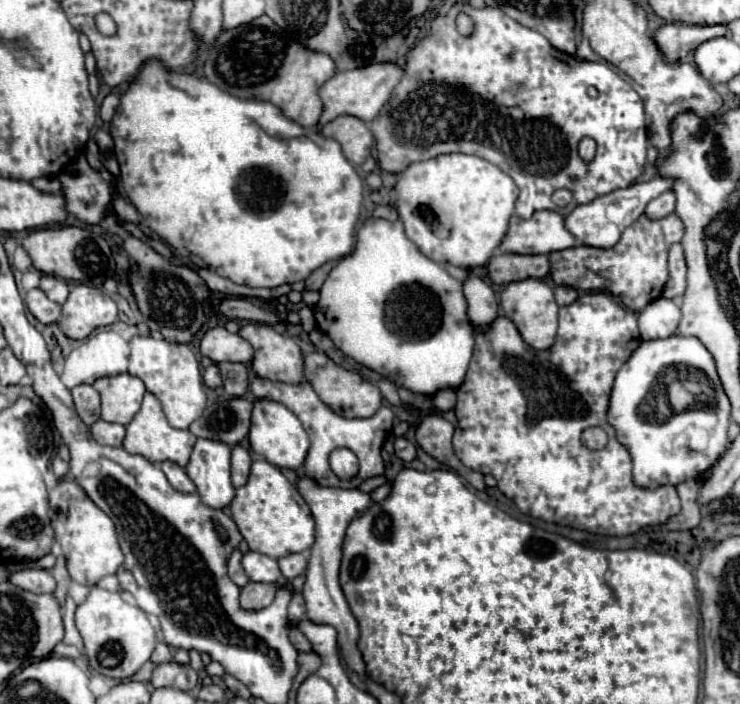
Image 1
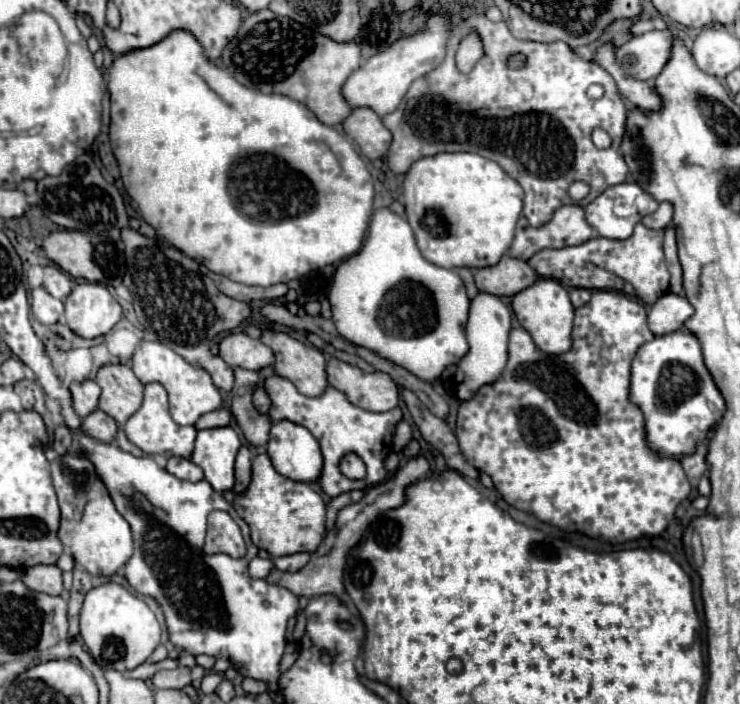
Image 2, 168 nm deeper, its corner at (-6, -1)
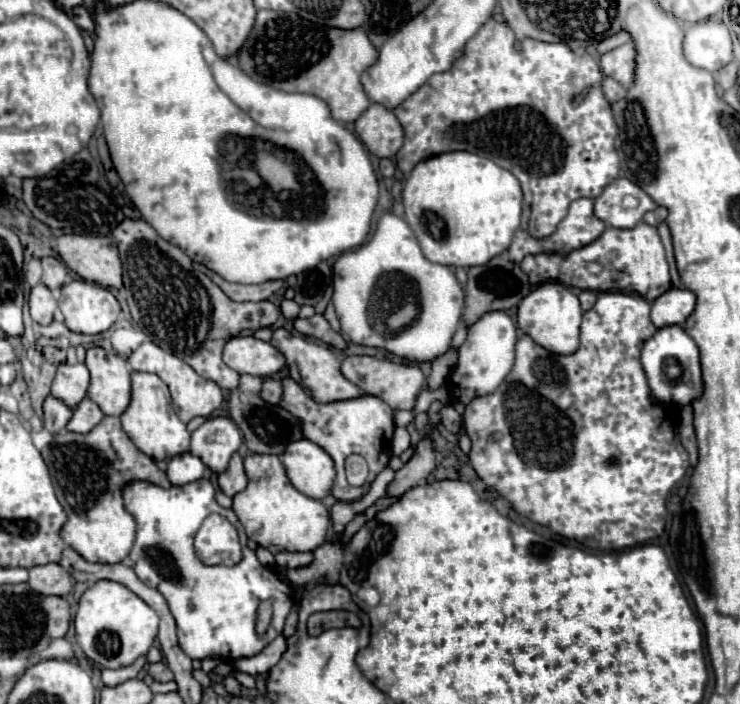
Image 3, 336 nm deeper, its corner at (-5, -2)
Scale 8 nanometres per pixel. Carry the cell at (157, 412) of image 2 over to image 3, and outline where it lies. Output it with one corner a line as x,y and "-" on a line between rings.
132,372
132,398
126,412
120,416
120,422
134,444
154,460
170,460
190,448
190,432
186,424
176,416
170,400
168,386
156,376
148,372

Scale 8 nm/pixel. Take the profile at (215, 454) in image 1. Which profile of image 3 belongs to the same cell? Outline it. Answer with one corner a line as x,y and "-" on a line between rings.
230,416
208,418
200,428
192,432
190,452
202,458
202,462
214,470
224,472
230,456
240,448
242,434

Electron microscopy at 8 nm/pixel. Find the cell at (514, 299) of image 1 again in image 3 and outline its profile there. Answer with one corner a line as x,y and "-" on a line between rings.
544,282
532,290
518,306
518,328
536,344
554,354
574,354
580,346
582,308
578,296
560,282

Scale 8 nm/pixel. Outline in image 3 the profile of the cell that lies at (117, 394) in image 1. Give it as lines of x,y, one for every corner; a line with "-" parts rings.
88,348
86,352
86,366
90,370
90,386
88,398
94,400
106,416
120,416
126,406
130,404
130,368
124,358
114,352
106,352
104,348

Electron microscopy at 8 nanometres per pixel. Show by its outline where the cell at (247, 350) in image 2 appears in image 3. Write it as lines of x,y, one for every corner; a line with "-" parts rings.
236,336
224,346
224,362
238,374
268,378
286,364
284,354
270,342
254,336

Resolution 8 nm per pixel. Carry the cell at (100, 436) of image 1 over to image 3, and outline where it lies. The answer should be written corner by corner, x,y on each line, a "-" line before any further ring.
84,398
82,402
78,402
78,406
74,408
74,414
70,418
70,422
66,424
68,430
72,432
90,432
100,420
104,418
104,414
100,412
100,408
90,400
90,398

